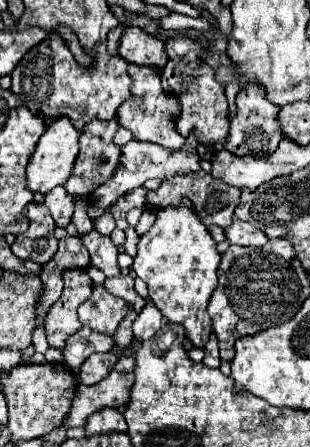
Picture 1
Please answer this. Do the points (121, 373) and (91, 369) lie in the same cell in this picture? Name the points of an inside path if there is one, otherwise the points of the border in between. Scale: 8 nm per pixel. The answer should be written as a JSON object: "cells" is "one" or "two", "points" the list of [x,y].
{"cells":"two","points":[[82,383],[85,385],[98,384],[100,380],[106,378],[110,373],[114,364],[118,362],[119,357]]}

